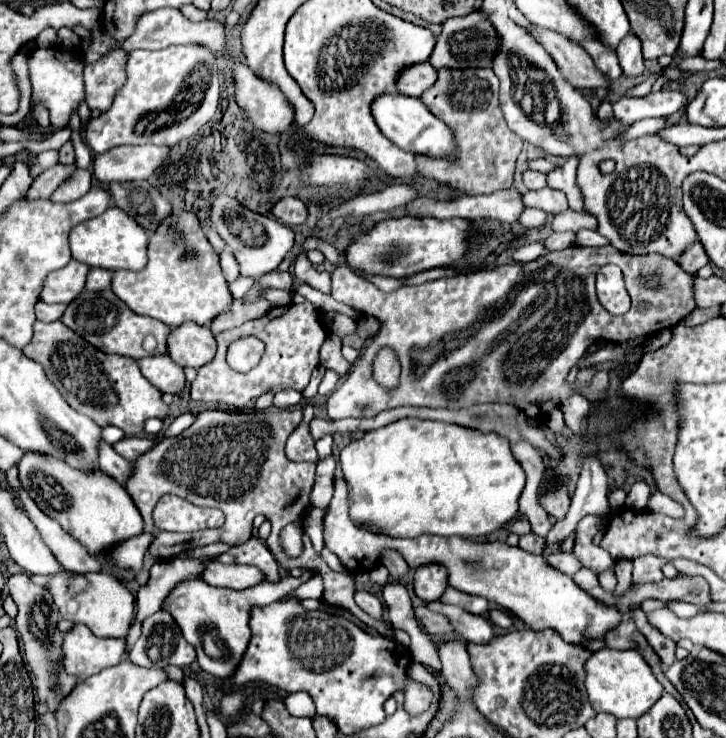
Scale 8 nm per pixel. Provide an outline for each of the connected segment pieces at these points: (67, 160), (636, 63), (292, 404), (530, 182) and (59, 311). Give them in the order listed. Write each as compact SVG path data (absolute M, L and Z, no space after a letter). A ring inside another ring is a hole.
M71 141L65 143L60 149L58 162L62 165L75 164L74 147Z
M628 34L628 38L624 38L624 42L620 42L620 46L616 48L620 66L624 76L628 78L636 78L644 74L644 58L642 58L642 48L640 48L640 40L632 34Z
M290 388L280 390L280 392L274 396L274 404L276 404L276 408L280 408L280 410L296 408L300 402L302 402L302 394L296 392L296 390L290 390Z
M526 170L522 174L522 180L528 190L542 190L546 186L546 174L536 172L536 170Z
M36 302L36 318L42 322L54 322L64 314L66 306L64 304L46 304L46 302Z

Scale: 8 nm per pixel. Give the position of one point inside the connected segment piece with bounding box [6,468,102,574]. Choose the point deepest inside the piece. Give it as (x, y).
(68, 552)

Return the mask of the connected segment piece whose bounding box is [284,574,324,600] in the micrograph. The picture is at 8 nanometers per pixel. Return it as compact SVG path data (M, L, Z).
M314 574L308 582L304 582L304 584L300 584L296 590L292 590L290 594L286 594L284 596L284 600L288 600L288 598L316 598L316 600L320 600L322 598L322 578L318 576L318 574Z

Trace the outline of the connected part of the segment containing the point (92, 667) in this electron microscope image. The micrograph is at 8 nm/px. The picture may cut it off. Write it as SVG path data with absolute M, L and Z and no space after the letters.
M74 624L62 642L62 668L66 674L84 680L100 674L108 666L122 662L126 654L124 638L98 638L84 624Z

